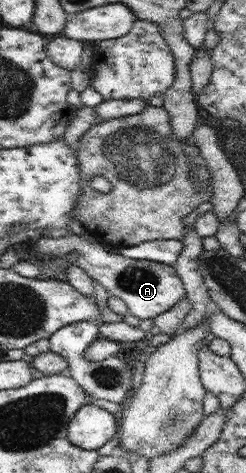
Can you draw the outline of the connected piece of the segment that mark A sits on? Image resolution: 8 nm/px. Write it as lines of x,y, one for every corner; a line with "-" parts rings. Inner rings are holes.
70,231
68,236
60,239
40,237
35,248
43,256
51,257
66,256
72,250
78,251
78,263
75,265
82,268
92,280
102,285
110,295
122,299
129,309
129,314
138,319
154,319
178,303
185,295
185,287
174,267
156,261
131,259
120,253
111,254
104,245
85,241
84,236
84,231
81,233

